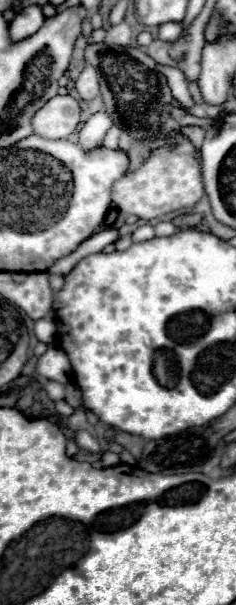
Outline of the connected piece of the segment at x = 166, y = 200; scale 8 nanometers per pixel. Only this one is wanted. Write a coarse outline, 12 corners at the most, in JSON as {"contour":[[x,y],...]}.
{"contour":[[178,130],[114,182],[124,214],[154,220],[204,196]]}

